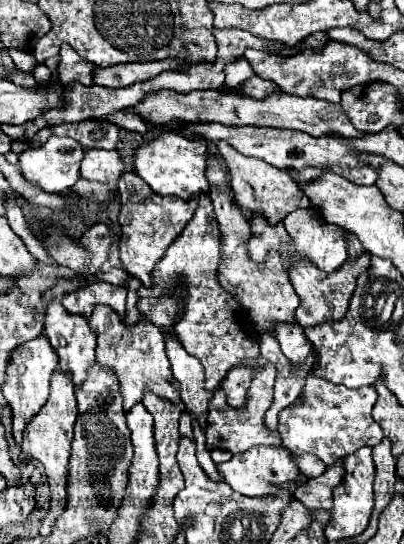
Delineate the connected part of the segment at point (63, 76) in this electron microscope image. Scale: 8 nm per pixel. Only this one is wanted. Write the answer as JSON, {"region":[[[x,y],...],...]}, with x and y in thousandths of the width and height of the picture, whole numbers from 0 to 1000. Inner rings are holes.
{"region":[[[153,81],[149,88],[149,151],[173,154],[173,151],[198,151],[208,158],[228,158],[228,132],[238,129],[238,118],[198,107],[198,99],[173,85]]]}

